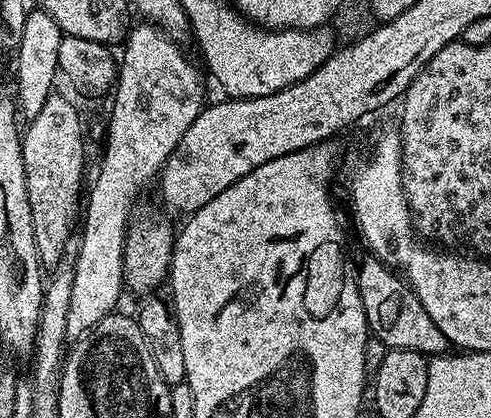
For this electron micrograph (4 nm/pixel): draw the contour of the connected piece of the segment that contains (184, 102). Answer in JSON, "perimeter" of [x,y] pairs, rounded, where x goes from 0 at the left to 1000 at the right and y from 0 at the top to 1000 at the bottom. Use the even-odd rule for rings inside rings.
{"perimeter":[[[285,57],[285,60],[287,62],[275,65],[273,72],[269,65],[269,69],[265,69],[261,74],[259,89],[253,93],[253,100],[251,100],[251,108],[255,105],[255,122],[251,122],[248,129],[242,129],[242,160],[240,160],[240,170],[238,170],[238,203],[226,225],[226,237],[230,234],[230,266],[226,266],[222,273],[222,316],[214,325],[214,361],[210,361],[206,368],[206,400],[202,400],[198,407],[198,428],[191,431],[189,447],[185,447],[183,455],[179,447],[177,471],[171,476],[171,483],[169,483],[169,522],[171,522],[171,512],[173,512],[173,533],[169,533],[167,541],[163,533],[163,541],[161,541],[161,569],[163,569],[163,560],[165,560],[165,591],[161,591],[157,598],[157,620],[153,620],[153,622],[147,620],[147,627],[145,627],[145,634],[149,639],[149,677],[145,679],[143,725],[136,727],[136,766],[134,766],[134,811],[141,811],[141,813],[155,813],[159,809],[171,809],[175,799],[187,794],[187,789],[191,789],[191,785],[198,782],[198,778],[202,775],[202,766],[210,766],[216,756],[232,749],[232,744],[236,744],[240,739],[238,720],[242,720],[246,713],[246,694],[253,696],[257,691],[257,682],[255,682],[255,553],[261,550],[267,538],[267,519],[263,522],[263,500],[269,498],[271,481],[275,481],[279,474],[279,462],[283,462],[285,455],[293,450],[295,433],[299,433],[301,426],[318,428],[322,423],[322,419],[326,419],[328,402],[330,402],[330,397],[334,397],[338,383],[342,383],[344,376],[348,373],[348,364],[352,364],[356,359],[356,354],[365,344],[365,335],[373,335],[373,316],[381,316],[381,306],[389,306],[389,297],[393,294],[393,289],[397,289],[397,285],[403,282],[403,278],[409,273],[411,263],[415,263],[422,251],[422,237],[418,237],[418,196],[413,189],[409,189],[411,170],[405,165],[405,158],[403,158],[405,170],[401,170],[399,153],[393,151],[391,144],[385,141],[383,134],[377,132],[373,122],[369,122],[367,105],[360,103],[356,93],[352,93],[358,89],[346,86],[342,79],[338,79],[338,74],[330,72],[328,65],[324,65],[324,62],[314,62],[310,57]]]}

